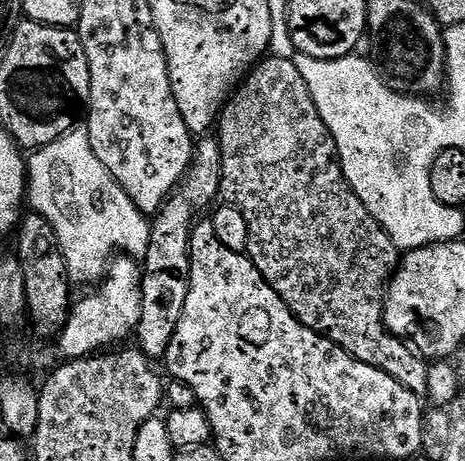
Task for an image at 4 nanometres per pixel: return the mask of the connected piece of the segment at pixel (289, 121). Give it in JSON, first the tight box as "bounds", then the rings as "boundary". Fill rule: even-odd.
{"bounds":[217,57,429,397],"boundary":[[[274,57],[264,58],[251,68],[243,82],[235,88],[226,107],[223,108],[217,120],[217,138],[221,145],[221,161],[223,162],[223,176],[219,178],[219,189],[224,204],[241,209],[245,221],[249,225],[249,245],[246,254],[257,265],[261,277],[273,290],[285,301],[289,310],[302,321],[306,327],[318,331],[326,339],[332,339],[341,349],[345,349],[357,361],[365,361],[365,365],[373,365],[373,369],[381,369],[389,373],[401,385],[420,397],[426,396],[429,385],[429,363],[424,359],[412,344],[398,339],[396,335],[387,330],[383,320],[383,305],[387,301],[387,284],[399,265],[401,252],[393,245],[389,233],[381,229],[381,225],[361,205],[357,193],[347,183],[343,175],[343,166],[339,163],[339,150],[335,144],[335,138],[329,133],[313,97],[309,93],[309,85],[305,85],[305,77],[301,77],[301,69],[297,69],[294,59],[277,59]]]}

